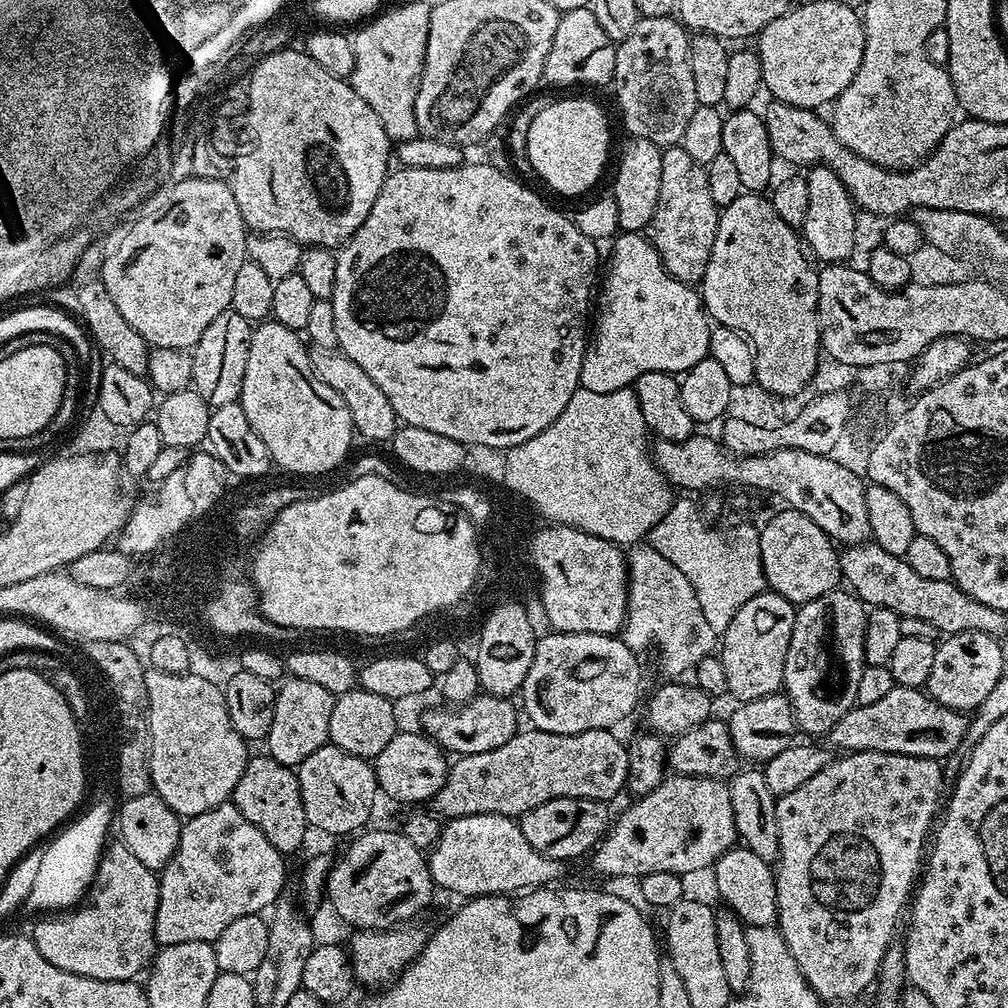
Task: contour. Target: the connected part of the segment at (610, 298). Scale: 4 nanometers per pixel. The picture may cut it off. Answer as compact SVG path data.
M620 232L611 241L610 247L612 257L608 260L608 273L605 276L603 273L594 300L594 323L584 346L580 375L580 387L594 390L594 394L610 394L614 390L635 385L637 378L647 372L669 371L668 360L695 362L709 356L710 320L701 293L693 285L683 284L668 273L647 235Z

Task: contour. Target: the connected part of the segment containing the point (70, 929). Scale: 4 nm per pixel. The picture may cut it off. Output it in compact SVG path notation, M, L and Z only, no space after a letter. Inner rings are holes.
M112 842L103 849L91 896L92 901L85 908L80 906L67 914L53 915L53 920L38 921L30 929L32 940L46 962L54 962L54 966L70 974L91 980L136 980L158 951L159 875L142 866L142 861L134 858L124 844Z

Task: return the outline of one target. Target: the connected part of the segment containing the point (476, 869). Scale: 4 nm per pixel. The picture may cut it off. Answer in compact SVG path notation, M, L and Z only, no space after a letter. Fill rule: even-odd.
M470 814L469 816L463 816L462 818L454 818L448 820L440 829L440 837L438 842L432 845L430 851L426 856L428 862L428 869L432 875L432 883L437 889L449 888L452 892L457 892L458 895L464 896L460 898L471 898L474 896L498 896L501 894L520 894L525 890L531 890L534 888L543 888L545 886L555 885L564 876L564 868L566 868L565 861L555 860L549 856L544 855L543 852L534 850L534 846L530 846L530 842L526 842L526 834L522 834L519 823L511 816L503 816L502 814Z

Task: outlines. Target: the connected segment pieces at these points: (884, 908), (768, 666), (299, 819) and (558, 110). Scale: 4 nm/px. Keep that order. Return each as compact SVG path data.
M853 752L841 755L841 757L841 760L840 757L833 759L831 764L828 764L822 770L818 770L818 774L814 774L814 778L802 782L802 786L798 786L798 790L790 790L790 794L781 796L776 801L778 834L780 835L780 859L778 867L775 869L776 887L784 888L784 896L796 896L796 892L800 892L800 896L804 896L804 892L816 892L816 896L820 896L820 900L824 900L824 904L828 904L828 908L824 908L824 928L828 928L828 936L788 936L784 939L794 962L798 962L806 982L824 1002L852 1002L863 988L869 987L871 989L873 987L880 972L880 963L883 956L886 954L889 945L893 943L892 935L896 932L896 923L900 920L900 911L903 908L905 911L906 905L913 895L914 885L921 875L922 861L926 856L924 839L927 836L929 839L930 829L937 819L938 809L942 804L940 783L944 784L946 780L941 761L927 760L921 756L899 756L893 752Z
M765 590L750 602L746 602L734 614L730 626L722 634L718 644L718 655L726 670L727 695L733 696L736 702L766 698L770 694L780 692L784 682L784 667L786 666L786 650L790 646L790 634L794 630L794 618L797 605L791 604L785 596L777 592Z
M267 754L253 755L248 765L242 770L242 778L238 778L238 786L232 791L231 803L246 817L251 824L258 826L266 838L270 838L270 846L274 846L279 852L291 854L296 852L304 844L304 835L310 832L306 810L302 806L302 794L300 793L299 775L289 765L278 762Z
M560 100L557 104L545 103L540 109L538 118L534 118L534 123L530 126L530 134L528 135L528 154L527 163L532 163L532 168L553 188L556 192L561 192L564 196L576 196L579 192L584 192L587 188L592 188L596 184L596 179L604 172L604 163L608 160L608 120L604 117L604 112L592 100Z

